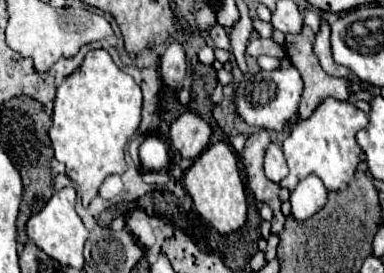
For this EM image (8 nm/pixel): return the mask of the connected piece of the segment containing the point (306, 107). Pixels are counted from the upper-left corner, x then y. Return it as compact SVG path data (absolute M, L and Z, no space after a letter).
M305 24L303 32L287 36L285 46L283 46L287 58L293 62L293 66L299 70L299 74L305 82L305 88L301 94L301 104L299 104L299 118L301 120L309 118L313 114L313 110L325 98L335 98L335 100L349 98L347 80L329 76L321 68L321 64L313 52L313 42L315 42L315 34Z

